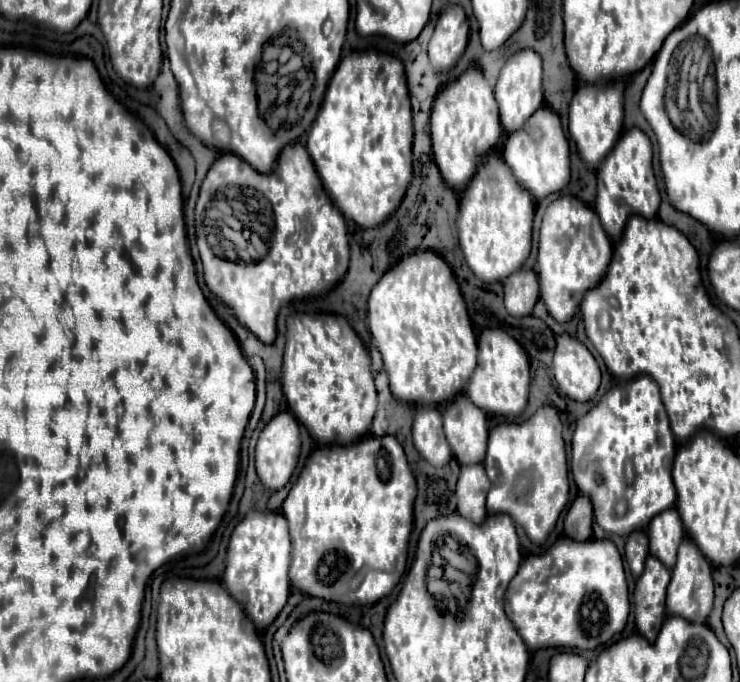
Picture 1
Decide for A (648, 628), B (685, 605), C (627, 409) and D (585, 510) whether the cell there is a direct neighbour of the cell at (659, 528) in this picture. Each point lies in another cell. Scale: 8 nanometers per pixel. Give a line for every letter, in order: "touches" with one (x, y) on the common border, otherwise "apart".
A: touches (660, 561)
B: touches (677, 551)
C: touches (658, 514)
D: apart

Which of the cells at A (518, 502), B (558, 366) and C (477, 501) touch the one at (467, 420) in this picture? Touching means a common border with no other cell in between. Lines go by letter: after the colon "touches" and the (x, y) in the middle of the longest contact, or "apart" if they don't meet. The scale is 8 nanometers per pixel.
A: touches (486, 446)
B: apart
C: touches (471, 464)

